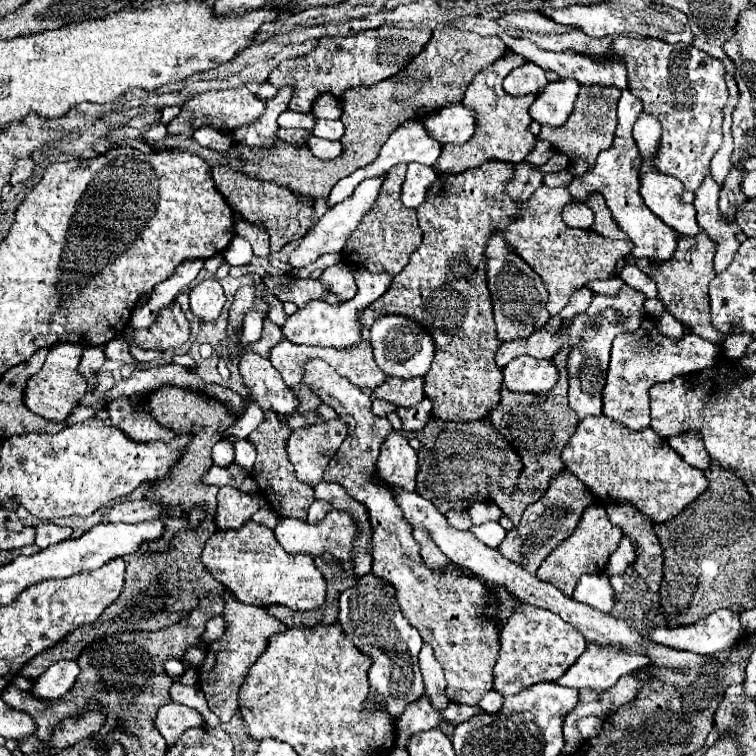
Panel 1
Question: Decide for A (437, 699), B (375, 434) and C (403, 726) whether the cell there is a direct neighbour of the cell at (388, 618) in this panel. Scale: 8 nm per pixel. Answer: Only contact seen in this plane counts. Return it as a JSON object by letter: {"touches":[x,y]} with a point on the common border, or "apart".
{"A":{"touches":[420,669]},"B":{"touches":[399,605]},"C":{"touches":[407,705]}}

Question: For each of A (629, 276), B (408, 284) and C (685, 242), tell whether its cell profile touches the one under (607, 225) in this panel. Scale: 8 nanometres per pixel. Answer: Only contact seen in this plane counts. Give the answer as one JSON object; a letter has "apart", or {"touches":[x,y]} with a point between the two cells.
{"A":"apart","B":{"touches":[607,236]},"C":"apart"}

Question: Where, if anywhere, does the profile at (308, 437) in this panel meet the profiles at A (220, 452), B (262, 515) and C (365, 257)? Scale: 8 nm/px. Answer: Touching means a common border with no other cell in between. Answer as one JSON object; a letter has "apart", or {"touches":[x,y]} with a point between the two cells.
{"A":"apart","B":"apart","C":"apart"}

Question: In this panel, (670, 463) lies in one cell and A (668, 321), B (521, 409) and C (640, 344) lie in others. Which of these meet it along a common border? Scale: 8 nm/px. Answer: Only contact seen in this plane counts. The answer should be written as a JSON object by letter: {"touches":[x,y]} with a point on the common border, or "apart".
{"A":"apart","B":{"touches":[566,443]},"C":{"touches":[624,425]}}

